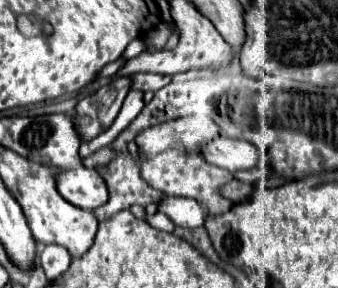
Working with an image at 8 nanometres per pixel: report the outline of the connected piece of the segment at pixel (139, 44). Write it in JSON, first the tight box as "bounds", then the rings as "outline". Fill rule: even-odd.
{"bounds":[122,37,148,59],"outline":[[[138,37],[138,39],[134,39],[134,41],[126,47],[126,53],[123,53],[122,57],[124,57],[124,59],[132,59],[136,53],[144,53],[146,47],[148,47],[148,45],[146,45],[146,39],[140,39],[140,37]]]}

